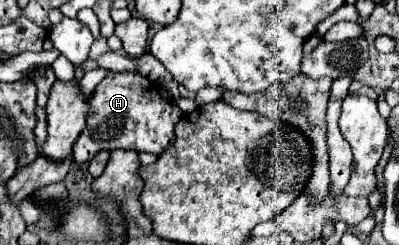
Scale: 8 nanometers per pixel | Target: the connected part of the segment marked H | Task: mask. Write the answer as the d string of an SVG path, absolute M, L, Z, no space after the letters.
M139 71L109 73L95 87L89 105L91 105L91 109L89 109L89 117L87 117L87 127L73 145L73 157L79 163L89 161L97 151L103 151L103 149L109 149L109 151L111 149L133 149L133 151L147 151L153 155L161 155L163 151L167 151L167 147L171 147L171 143L175 143L175 131L173 129L183 115L183 111L177 105L173 105L169 99L163 99L159 89Z

